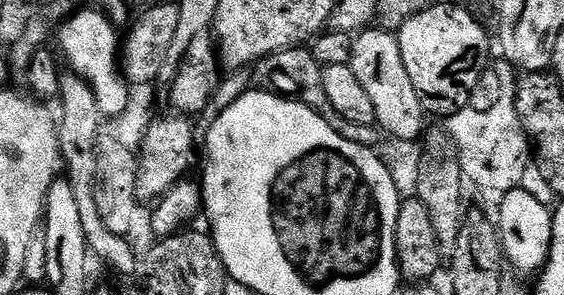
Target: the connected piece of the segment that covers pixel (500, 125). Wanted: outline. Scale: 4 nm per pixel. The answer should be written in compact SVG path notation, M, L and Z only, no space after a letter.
M507 79L500 90L500 100L496 107L486 112L480 112L472 107L462 108L453 115L447 117L444 122L444 129L453 140L459 154L463 177L470 183L476 184L495 194L510 192L513 189L521 187L524 180L524 174L532 164L532 145L522 128L518 115L516 114L516 90L518 89L515 79Z

